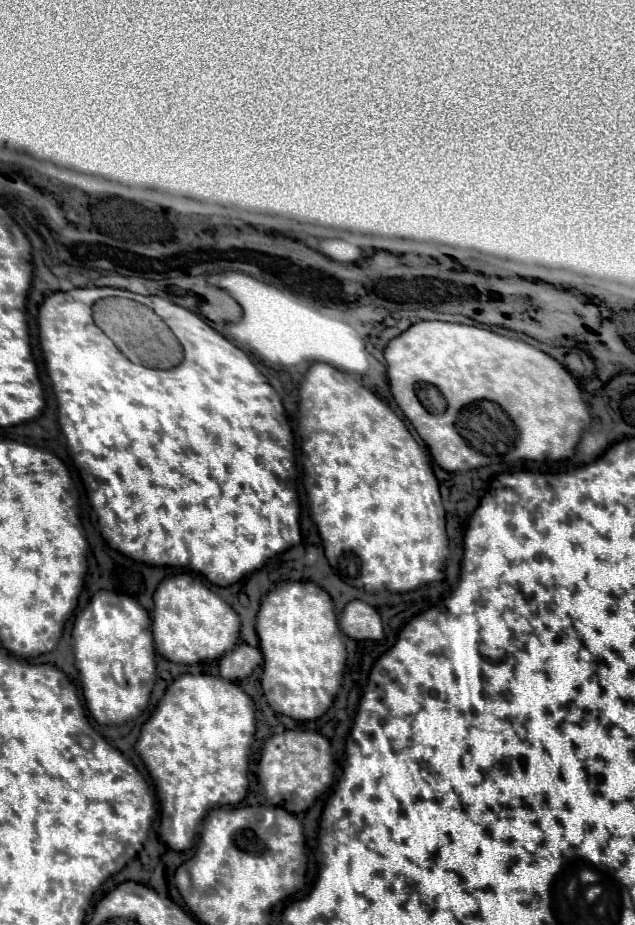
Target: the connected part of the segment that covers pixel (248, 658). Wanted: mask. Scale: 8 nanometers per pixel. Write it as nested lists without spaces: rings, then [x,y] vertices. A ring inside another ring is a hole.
[[[240,643],[236,649],[228,651],[220,659],[220,677],[228,679],[228,681],[240,681],[240,679],[248,677],[260,663],[262,663],[260,649]],[[234,677],[238,677],[238,679],[234,679]]]

